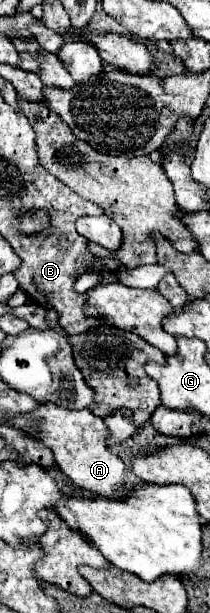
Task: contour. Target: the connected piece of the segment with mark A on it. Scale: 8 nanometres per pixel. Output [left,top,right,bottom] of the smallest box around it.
[27,404,129,498]

